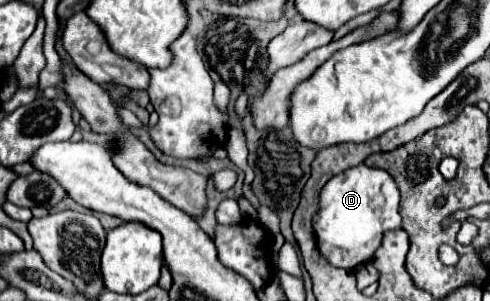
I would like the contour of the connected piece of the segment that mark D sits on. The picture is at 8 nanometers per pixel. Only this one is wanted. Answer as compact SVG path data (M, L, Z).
M365 164L353 166L337 176L333 176L323 190L319 192L319 212L313 216L313 230L317 236L317 248L329 264L345 270L355 270L355 266L361 266L369 262L375 254L375 250L383 242L383 234L389 230L401 228L401 216L399 216L399 190L395 180L389 176L389 172L381 168L369 168Z

